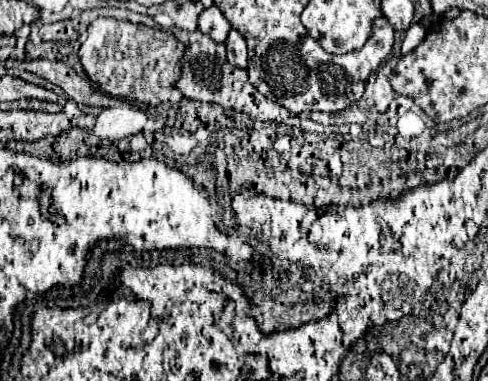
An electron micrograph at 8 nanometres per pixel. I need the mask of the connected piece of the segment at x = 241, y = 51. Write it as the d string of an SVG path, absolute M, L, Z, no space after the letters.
M231 29L229 37L225 41L225 47L227 47L227 61L235 67L245 69L247 67L247 45L245 45L245 39L241 37L241 33Z

